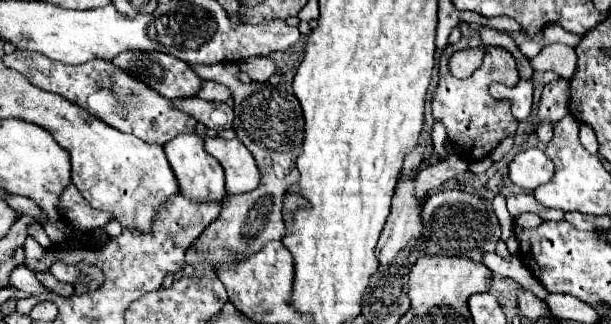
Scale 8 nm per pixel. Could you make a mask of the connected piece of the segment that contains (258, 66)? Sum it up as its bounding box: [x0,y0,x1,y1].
[237,57,277,83]

